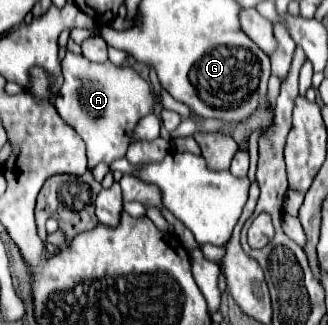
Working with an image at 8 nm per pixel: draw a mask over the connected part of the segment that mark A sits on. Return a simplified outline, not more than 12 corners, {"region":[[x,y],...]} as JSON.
{"region":[[72,51],[54,105],[88,169],[124,157],[154,111],[132,67]]}

